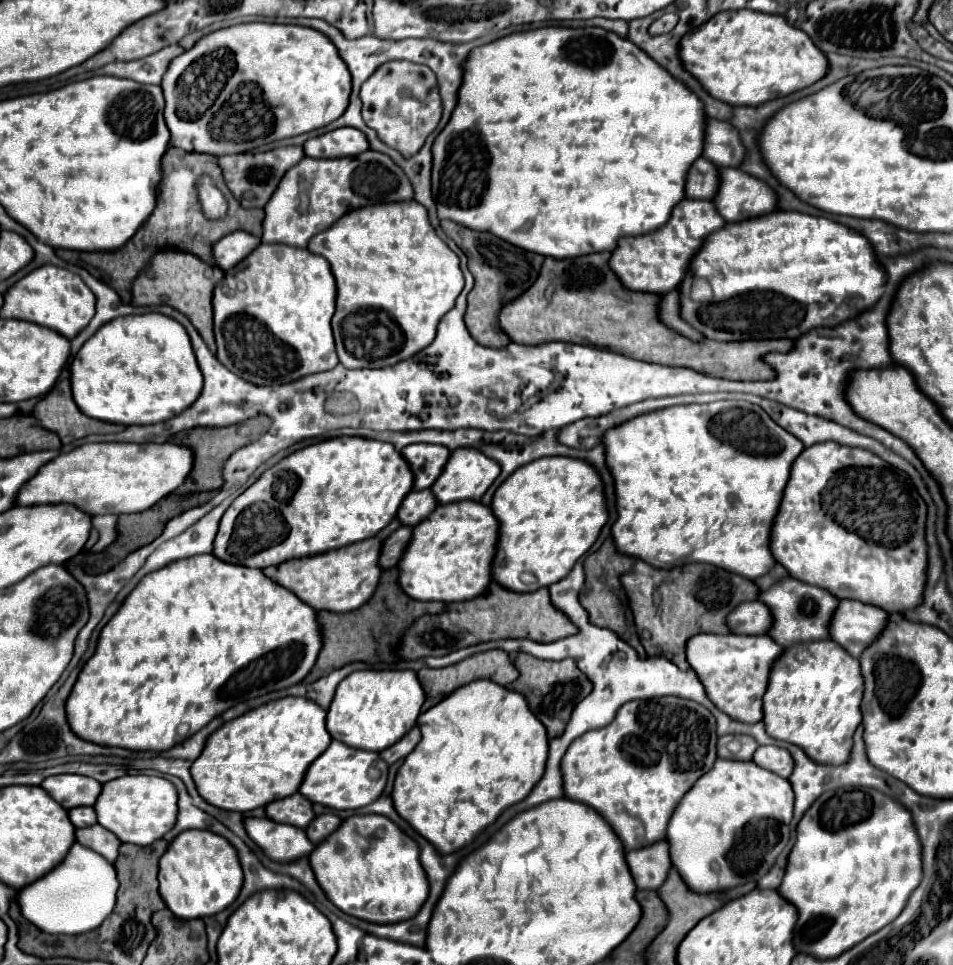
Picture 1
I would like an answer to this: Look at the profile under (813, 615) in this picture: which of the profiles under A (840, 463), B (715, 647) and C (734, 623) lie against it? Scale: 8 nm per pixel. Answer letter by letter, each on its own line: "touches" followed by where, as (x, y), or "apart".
A: touches (815, 585)
B: touches (774, 640)
C: touches (769, 611)

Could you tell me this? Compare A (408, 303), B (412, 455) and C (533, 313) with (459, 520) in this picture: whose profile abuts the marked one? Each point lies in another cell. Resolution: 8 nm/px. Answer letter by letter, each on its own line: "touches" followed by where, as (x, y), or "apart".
A: apart
B: apart
C: apart

